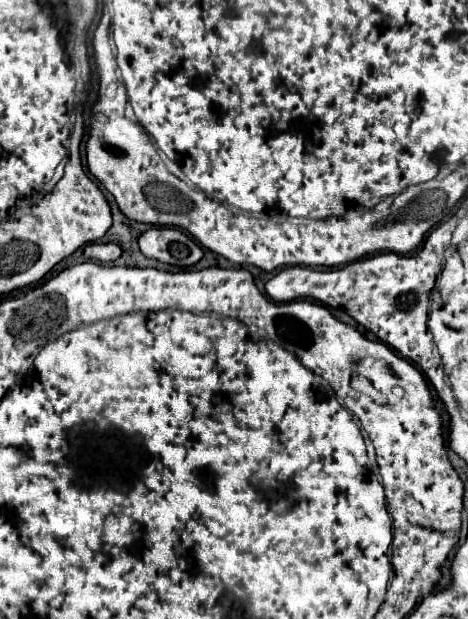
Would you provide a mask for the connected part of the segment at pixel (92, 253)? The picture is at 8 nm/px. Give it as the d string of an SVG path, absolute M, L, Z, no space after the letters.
M92 242L84 248L84 256L88 260L94 260L94 262L114 262L118 256L122 254L122 248L118 244L102 244L102 242Z

